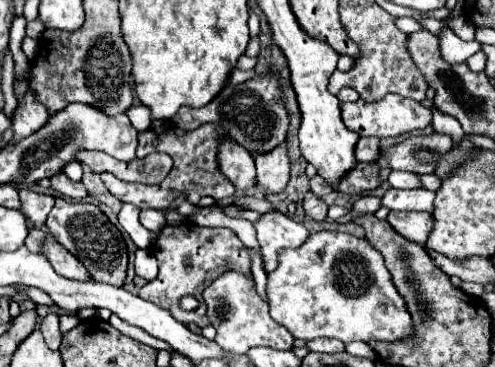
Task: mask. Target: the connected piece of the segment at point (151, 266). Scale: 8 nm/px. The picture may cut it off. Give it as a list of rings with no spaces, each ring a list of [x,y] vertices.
[[[137,249],[135,251],[135,273],[145,281],[157,277],[157,259],[151,249]]]

